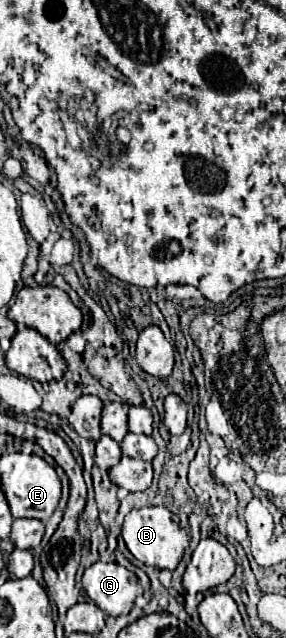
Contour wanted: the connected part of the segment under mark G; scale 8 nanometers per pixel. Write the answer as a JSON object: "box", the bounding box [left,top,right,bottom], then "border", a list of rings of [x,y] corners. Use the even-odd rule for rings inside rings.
{"box":[82,563,142,617],"border":[[[94,563],[90,565],[86,571],[84,571],[84,577],[82,577],[82,585],[84,585],[84,591],[88,593],[88,597],[110,617],[120,617],[120,615],[128,615],[132,605],[134,605],[134,599],[142,593],[142,585],[140,585],[140,579],[128,571],[126,567],[118,565],[118,563]]]}

